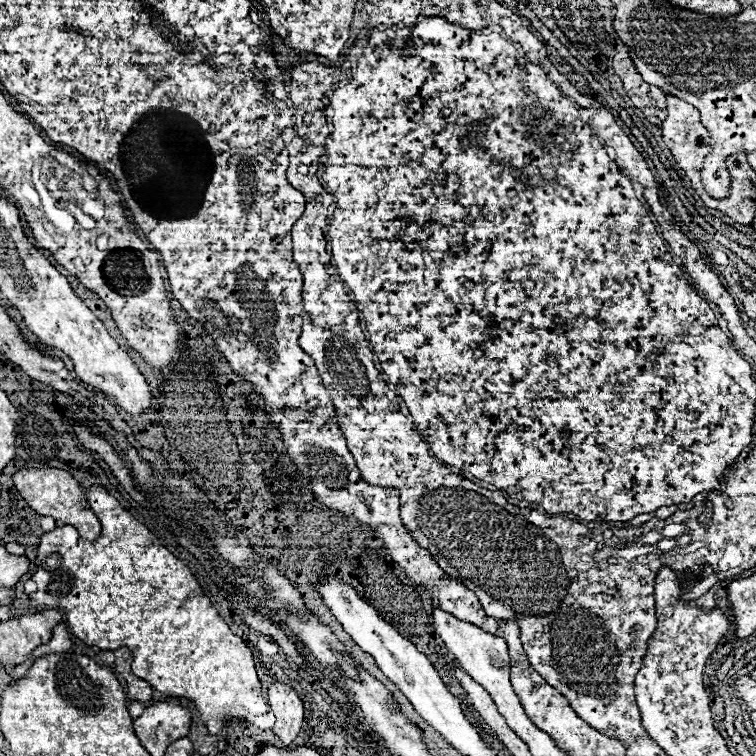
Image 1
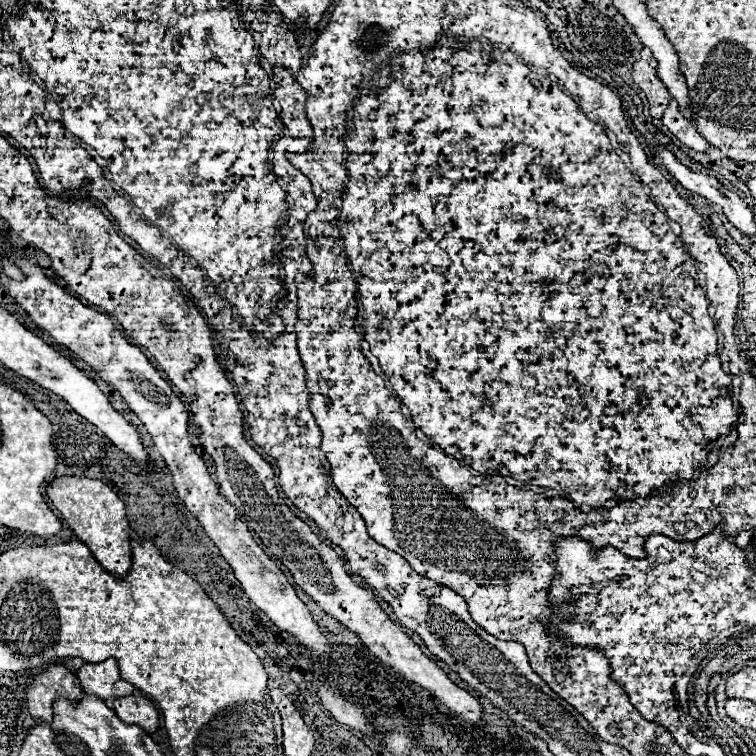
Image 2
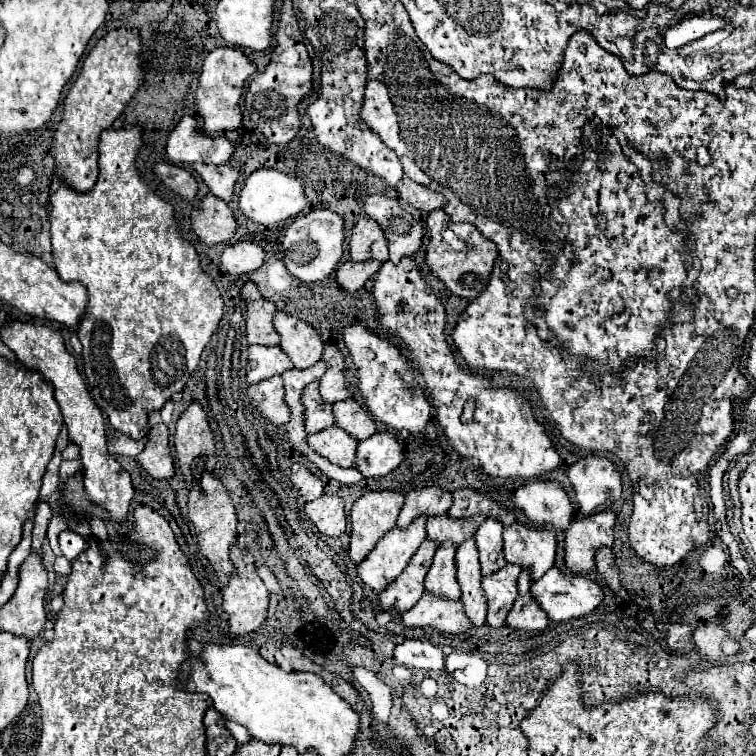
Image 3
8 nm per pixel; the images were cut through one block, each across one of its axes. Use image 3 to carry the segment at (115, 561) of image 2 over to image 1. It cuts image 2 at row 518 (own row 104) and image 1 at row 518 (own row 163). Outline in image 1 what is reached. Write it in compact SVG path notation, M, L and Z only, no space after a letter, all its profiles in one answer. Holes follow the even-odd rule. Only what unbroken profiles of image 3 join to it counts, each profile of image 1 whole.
M24 468L14 474L14 484L22 498L28 502L32 510L36 510L42 516L56 518L58 524L74 526L82 538L94 542L100 536L100 520L92 512L92 508L86 502L86 494L82 486L70 476L66 470L60 468Z

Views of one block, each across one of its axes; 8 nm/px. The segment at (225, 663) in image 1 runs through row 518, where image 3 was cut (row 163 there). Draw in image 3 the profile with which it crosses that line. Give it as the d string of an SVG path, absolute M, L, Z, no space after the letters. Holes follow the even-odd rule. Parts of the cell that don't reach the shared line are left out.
M126 124L126 126L116 126L116 128L106 128L102 130L102 136L100 136L100 176L94 184L92 190L88 190L87 193L76 192L72 190L65 183L61 183L60 187L52 196L50 196L50 212L48 212L48 222L50 222L50 240L52 240L52 256L54 256L54 266L56 266L56 272L60 274L62 280L66 282L82 282L88 290L88 308L86 308L86 314L80 322L80 328L78 328L78 338L84 346L82 350L82 358L84 358L84 374L86 374L86 384L88 384L88 390L92 394L92 398L96 400L96 404L100 406L100 410L108 416L108 422L132 436L134 440L138 438L144 438L148 434L148 412L152 410L158 410L162 406L162 398L156 394L160 390L160 386L180 386L182 390L182 382L184 382L184 376L190 376L194 372L194 368L198 366L200 362L200 354L204 350L204 346L208 344L210 336L214 334L214 330L218 328L218 322L222 318L222 306L224 306L224 300L214 284L214 280L202 270L202 264L200 264L200 258L198 258L198 252L196 248L184 240L178 232L178 226L176 226L176 220L174 220L174 208L164 202L160 196L156 196L150 186L140 178L138 170L136 170L136 156L140 152L140 146L142 146L142 126L140 124Z

